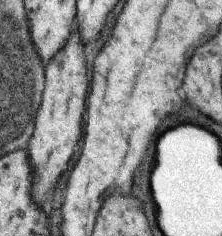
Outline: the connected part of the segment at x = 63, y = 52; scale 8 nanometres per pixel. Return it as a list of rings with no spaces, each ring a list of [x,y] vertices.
[[[77,32],[71,34],[65,48],[61,48],[45,68],[45,86],[41,96],[41,106],[35,116],[33,134],[27,142],[27,156],[31,164],[31,200],[35,204],[43,204],[47,200],[47,192],[55,188],[57,178],[67,168],[69,158],[81,138],[81,116],[85,106],[87,80],[83,66],[83,46]]]

